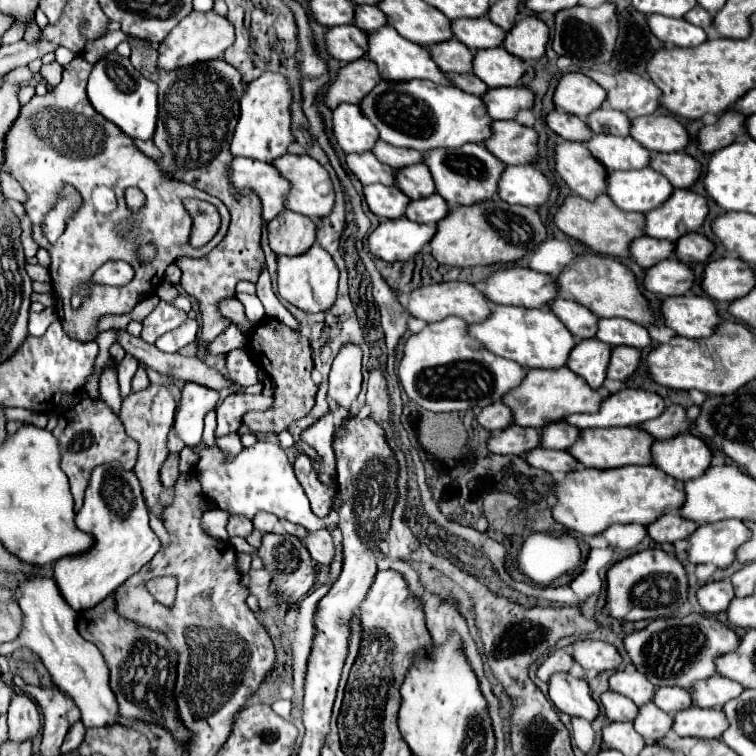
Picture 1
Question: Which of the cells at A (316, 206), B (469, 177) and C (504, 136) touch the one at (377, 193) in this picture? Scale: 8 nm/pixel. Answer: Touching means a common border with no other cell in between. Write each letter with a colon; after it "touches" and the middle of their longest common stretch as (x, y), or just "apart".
A: apart
B: apart
C: apart

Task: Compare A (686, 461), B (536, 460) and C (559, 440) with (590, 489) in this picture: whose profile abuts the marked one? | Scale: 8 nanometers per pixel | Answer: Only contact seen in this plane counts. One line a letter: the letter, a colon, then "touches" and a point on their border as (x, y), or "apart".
A: touches (667, 473)
B: touches (571, 471)
C: apart

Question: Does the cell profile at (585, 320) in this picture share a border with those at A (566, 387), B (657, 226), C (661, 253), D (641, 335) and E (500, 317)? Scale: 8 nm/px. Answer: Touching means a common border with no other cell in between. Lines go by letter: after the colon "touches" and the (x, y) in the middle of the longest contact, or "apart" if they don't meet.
A: apart
B: apart
C: apart
D: touches (596, 327)
E: touches (563, 323)

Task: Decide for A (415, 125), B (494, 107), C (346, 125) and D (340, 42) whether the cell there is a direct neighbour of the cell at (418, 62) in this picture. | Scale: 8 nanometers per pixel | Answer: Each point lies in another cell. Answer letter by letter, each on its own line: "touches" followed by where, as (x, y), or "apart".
A: touches (419, 78)
B: apart
C: apart
D: touches (368, 44)

